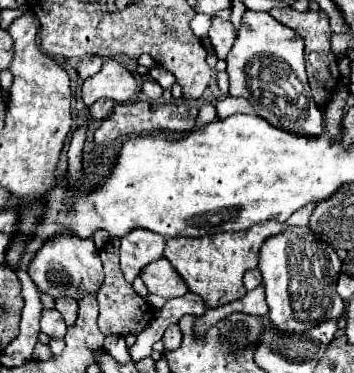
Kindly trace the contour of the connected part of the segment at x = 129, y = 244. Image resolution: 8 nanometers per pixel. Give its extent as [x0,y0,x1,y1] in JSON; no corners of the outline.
[121,231,165,283]

